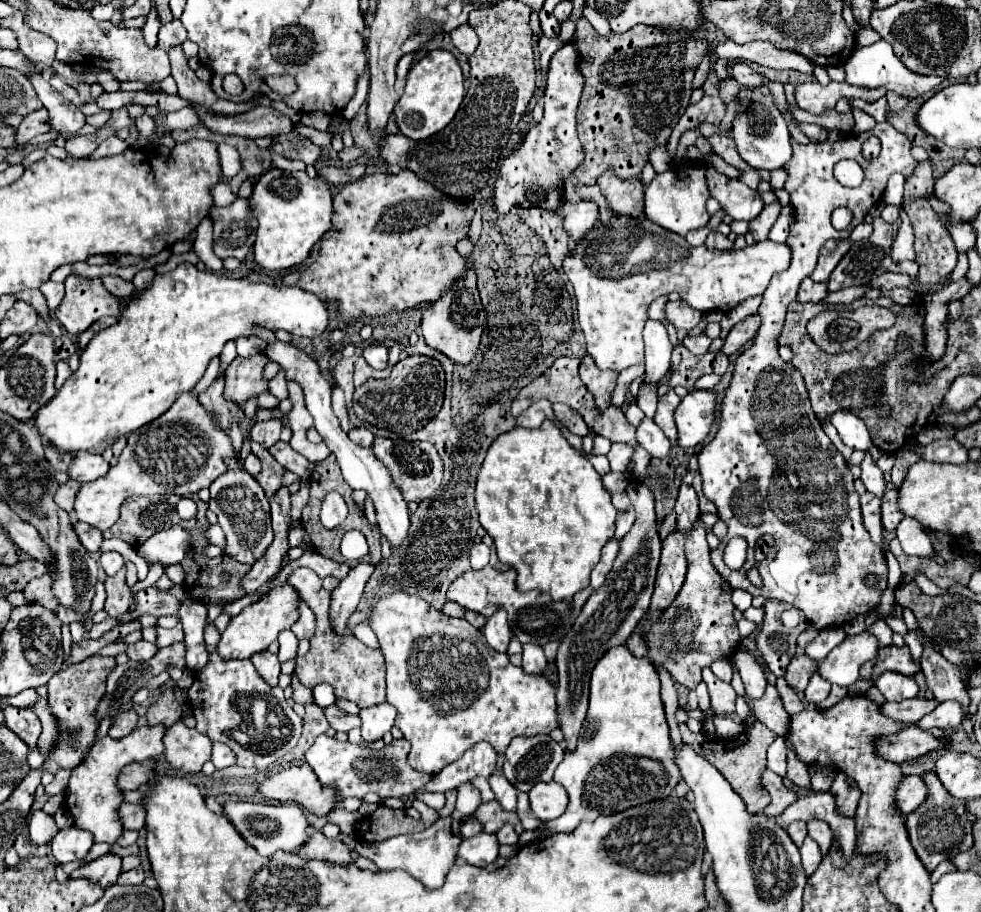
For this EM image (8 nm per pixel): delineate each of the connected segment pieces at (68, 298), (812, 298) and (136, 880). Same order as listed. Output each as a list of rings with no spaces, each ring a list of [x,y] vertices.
[[[72,273],[66,277],[64,285],[66,295],[54,315],[70,335],[80,335],[100,317],[118,317],[120,303],[106,291],[98,277],[88,279]]]
[[[806,277],[800,285],[800,291],[798,291],[798,301],[800,303],[818,303],[826,297],[828,289],[824,283],[816,283],[812,281],[810,277]]]
[[[142,867],[124,871],[124,873],[120,873],[120,877],[118,877],[118,885],[122,886],[142,885],[142,881],[144,881],[144,871],[142,871]]]

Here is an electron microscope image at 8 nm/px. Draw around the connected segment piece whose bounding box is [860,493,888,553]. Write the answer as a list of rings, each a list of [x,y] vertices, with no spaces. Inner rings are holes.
[[[864,493],[862,497],[862,519],[864,519],[864,527],[870,533],[872,541],[876,541],[878,547],[882,547],[884,553],[888,553],[886,545],[884,545],[884,535],[882,535],[882,521],[880,521],[880,499],[876,499],[876,495]]]

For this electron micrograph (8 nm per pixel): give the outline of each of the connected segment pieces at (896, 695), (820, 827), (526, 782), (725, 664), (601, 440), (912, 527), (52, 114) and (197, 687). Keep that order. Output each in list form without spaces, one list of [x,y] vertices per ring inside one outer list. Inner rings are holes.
[[[882,673],[874,681],[874,685],[880,689],[886,701],[904,701],[904,699],[912,699],[918,695],[916,681],[902,673]]]
[[[810,821],[808,823],[808,835],[818,843],[820,851],[822,851],[822,857],[826,857],[826,853],[830,851],[830,845],[832,845],[832,831],[826,823],[822,821]]]
[[[550,735],[514,737],[506,749],[504,777],[518,789],[530,791],[538,781],[552,781],[564,749]]]
[[[716,661],[714,665],[712,665],[712,671],[716,673],[716,677],[718,679],[722,679],[722,681],[726,681],[726,683],[730,683],[730,679],[732,679],[732,665],[730,665],[730,661]]]
[[[593,435],[592,455],[606,455],[610,451],[611,441],[601,435]]]
[[[904,517],[896,529],[898,541],[904,549],[906,555],[914,555],[914,557],[930,557],[934,561],[944,561],[932,547],[930,535],[926,529],[922,529],[922,525],[918,525],[918,521],[914,521],[912,517]]]
[[[34,73],[30,77],[42,105],[48,111],[48,121],[54,131],[58,133],[74,133],[84,127],[84,115],[78,107],[68,103],[60,93],[56,93],[44,75]]]
[[[208,623],[204,629],[208,663],[196,673],[197,679],[188,689],[188,701],[192,705],[196,729],[208,735],[212,741],[226,743],[236,753],[240,767],[266,769],[296,747],[302,733],[302,719],[286,703],[284,691],[280,687],[270,687],[256,673],[250,659],[222,661],[222,657],[210,649],[210,639],[216,637],[220,637],[220,631],[214,623]],[[254,683],[262,683],[260,693]]]

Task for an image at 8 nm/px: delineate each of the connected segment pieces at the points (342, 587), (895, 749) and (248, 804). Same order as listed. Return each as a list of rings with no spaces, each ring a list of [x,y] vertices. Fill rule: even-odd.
[[[360,563],[356,567],[350,569],[348,577],[342,579],[338,583],[338,589],[332,591],[332,599],[330,599],[330,623],[334,633],[344,635],[346,627],[348,627],[348,619],[350,615],[356,611],[358,601],[362,597],[364,585],[370,579],[374,571],[374,565],[368,563]]]
[[[910,725],[906,729],[902,729],[896,735],[888,735],[888,737],[880,737],[876,741],[876,749],[878,753],[894,763],[904,763],[904,761],[912,761],[916,757],[922,757],[930,751],[936,751],[940,747],[946,745],[944,737],[934,737],[930,731],[922,731],[916,725]]]
[[[226,801],[222,805],[222,817],[236,825],[236,831],[250,843],[260,855],[270,857],[276,851],[296,853],[310,839],[310,823],[304,815],[304,809],[292,803],[268,805],[268,803],[252,803],[252,801]]]

